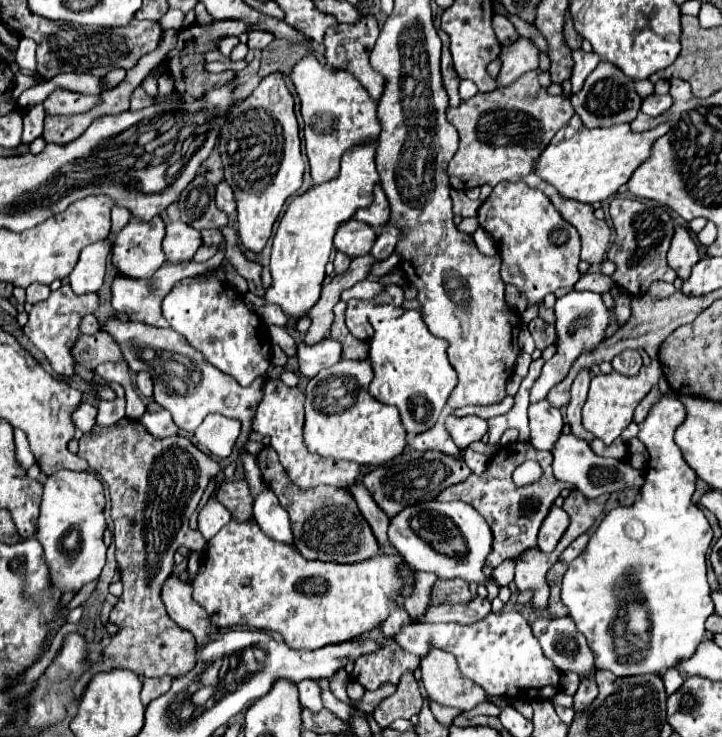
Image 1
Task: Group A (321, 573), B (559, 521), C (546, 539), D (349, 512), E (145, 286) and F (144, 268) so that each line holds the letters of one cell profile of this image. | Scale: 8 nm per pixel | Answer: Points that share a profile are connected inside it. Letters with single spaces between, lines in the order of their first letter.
A
B C
D
E
F

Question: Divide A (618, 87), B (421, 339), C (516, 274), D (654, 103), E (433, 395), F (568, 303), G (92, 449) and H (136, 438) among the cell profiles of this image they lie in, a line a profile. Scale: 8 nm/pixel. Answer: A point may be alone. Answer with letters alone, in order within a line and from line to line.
A
B E
C
D
F
G H

